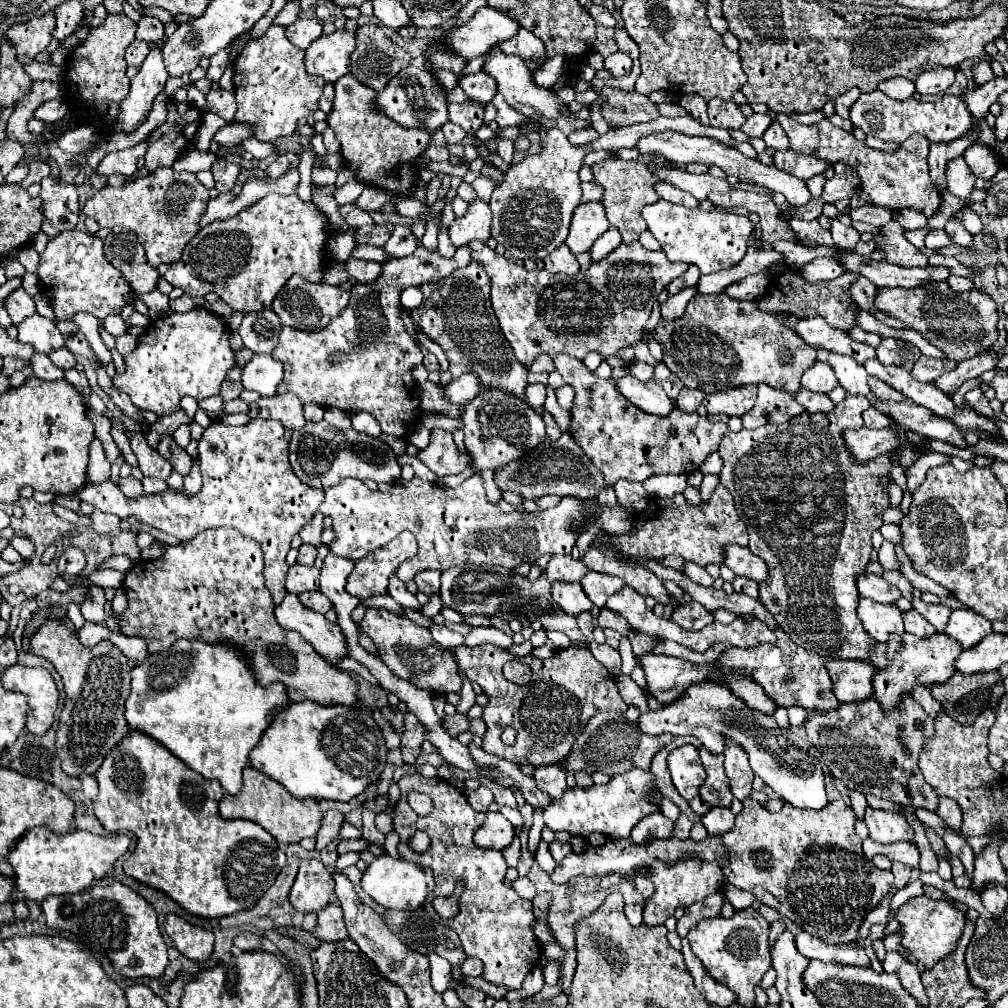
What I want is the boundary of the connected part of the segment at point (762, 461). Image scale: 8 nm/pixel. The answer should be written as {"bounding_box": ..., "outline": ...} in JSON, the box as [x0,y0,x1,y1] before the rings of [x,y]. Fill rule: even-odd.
{"bounding_box":[720,394,890,660],"outline":[[[848,394],[844,398],[844,402],[840,402],[832,412],[820,412],[820,414],[800,414],[796,418],[792,418],[786,424],[780,426],[762,426],[756,430],[740,430],[740,432],[726,432],[722,442],[720,442],[720,456],[724,460],[724,468],[720,472],[720,484],[724,484],[730,494],[734,496],[734,504],[738,510],[738,516],[746,522],[748,528],[748,536],[750,536],[750,544],[748,548],[760,556],[770,570],[770,580],[768,584],[760,584],[760,600],[766,606],[766,610],[776,618],[776,622],[780,624],[780,628],[802,648],[810,648],[814,652],[818,652],[824,658],[850,658],[850,660],[868,660],[868,650],[872,648],[874,640],[864,632],[858,616],[856,616],[856,606],[858,606],[858,590],[856,590],[856,578],[860,574],[866,572],[866,564],[870,560],[870,552],[872,552],[872,542],[870,536],[874,530],[878,530],[882,526],[882,514],[884,510],[890,506],[890,498],[888,498],[888,490],[884,488],[884,484],[878,482],[880,476],[888,476],[890,474],[890,458],[888,454],[880,454],[864,464],[860,464],[854,456],[850,456],[848,446],[844,444],[844,432],[846,430],[858,430],[864,428],[864,420],[862,420],[862,412],[868,410],[868,400],[864,396],[852,396]]]}

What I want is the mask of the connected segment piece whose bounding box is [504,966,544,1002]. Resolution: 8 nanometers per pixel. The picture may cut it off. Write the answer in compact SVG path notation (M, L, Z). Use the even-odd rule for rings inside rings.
M535 966L526 976L524 986L522 986L520 990L512 990L512 992L508 992L504 998L506 998L508 1002L512 1002L512 1000L520 1000L520 998L526 998L526 996L538 994L542 988L544 988L542 968L540 966Z

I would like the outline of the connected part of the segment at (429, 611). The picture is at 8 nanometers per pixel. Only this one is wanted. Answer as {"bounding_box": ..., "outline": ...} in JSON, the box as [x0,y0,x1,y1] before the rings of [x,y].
{"bounding_box":[422,592,442,618],"outline":[[[438,592],[436,596],[428,596],[428,604],[422,606],[422,612],[428,618],[432,618],[432,616],[436,616],[440,612],[440,608],[442,608],[442,604],[440,604],[440,592]]]}

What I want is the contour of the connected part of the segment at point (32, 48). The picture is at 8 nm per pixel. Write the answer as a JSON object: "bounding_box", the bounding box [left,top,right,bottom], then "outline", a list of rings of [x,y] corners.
{"bounding_box":[6,12,54,64],"outline":[[[46,12],[42,18],[32,18],[24,24],[14,24],[6,30],[6,36],[16,46],[16,58],[22,64],[28,64],[34,60],[34,56],[52,40],[52,28],[54,28],[54,12]]]}

